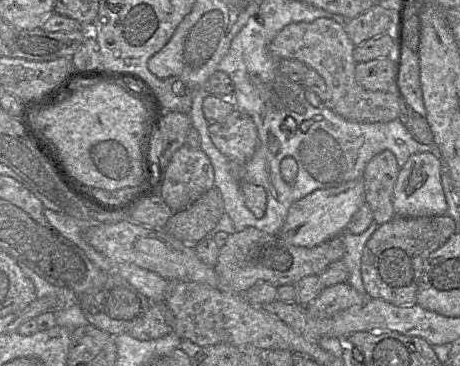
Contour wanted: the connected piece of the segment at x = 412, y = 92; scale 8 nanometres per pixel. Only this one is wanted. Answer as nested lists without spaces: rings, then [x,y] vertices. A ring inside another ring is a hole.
[[[402,41],[401,61],[397,78],[397,92],[409,106],[426,118],[426,109],[420,84],[419,58]]]

